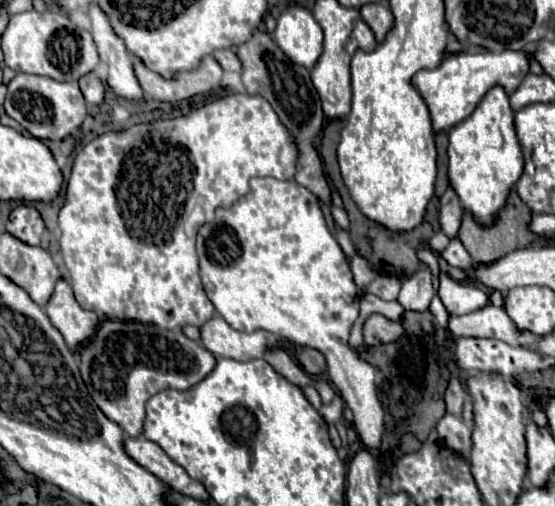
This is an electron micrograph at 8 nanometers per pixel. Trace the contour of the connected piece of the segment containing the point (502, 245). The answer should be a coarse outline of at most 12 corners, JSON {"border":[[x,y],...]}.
{"border":[[510,193],[492,227],[464,213],[460,241],[490,265],[532,247],[532,209]]}

